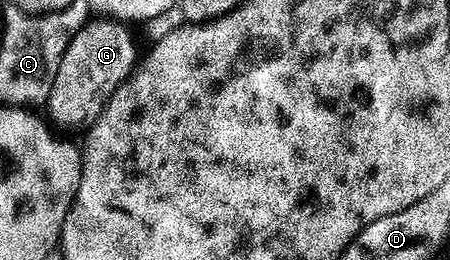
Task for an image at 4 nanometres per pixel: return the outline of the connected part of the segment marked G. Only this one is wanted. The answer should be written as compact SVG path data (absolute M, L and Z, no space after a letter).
M98 16L82 25L80 32L72 36L72 44L68 44L60 68L56 68L56 80L48 99L48 118L55 127L67 126L70 130L81 131L91 126L102 114L108 100L134 74L140 54L138 56L134 47L130 30L127 23Z

